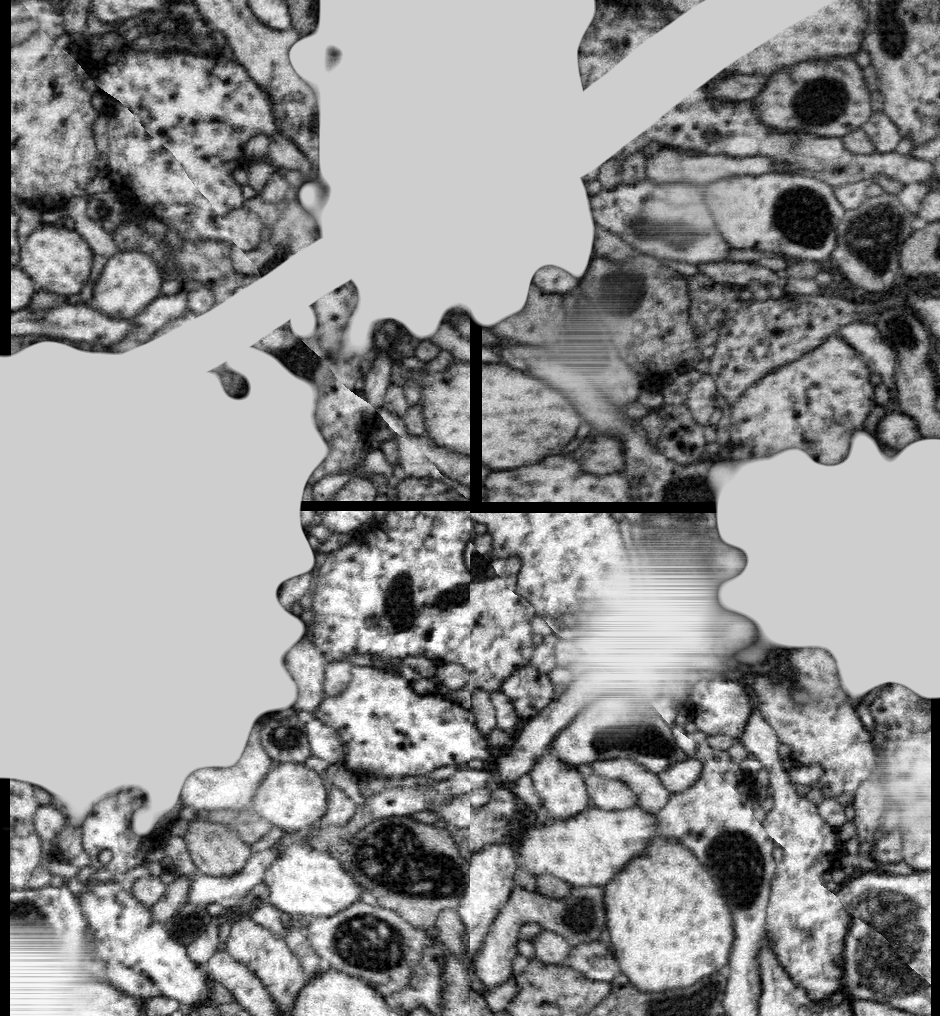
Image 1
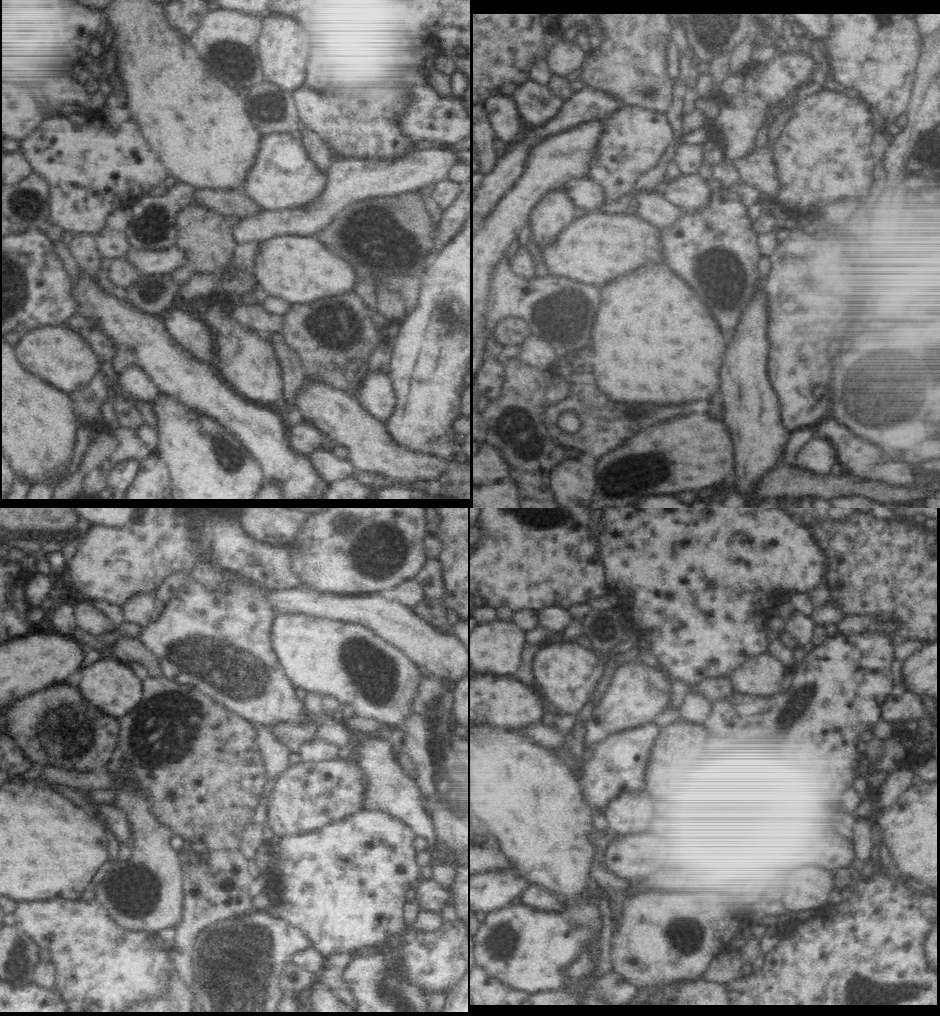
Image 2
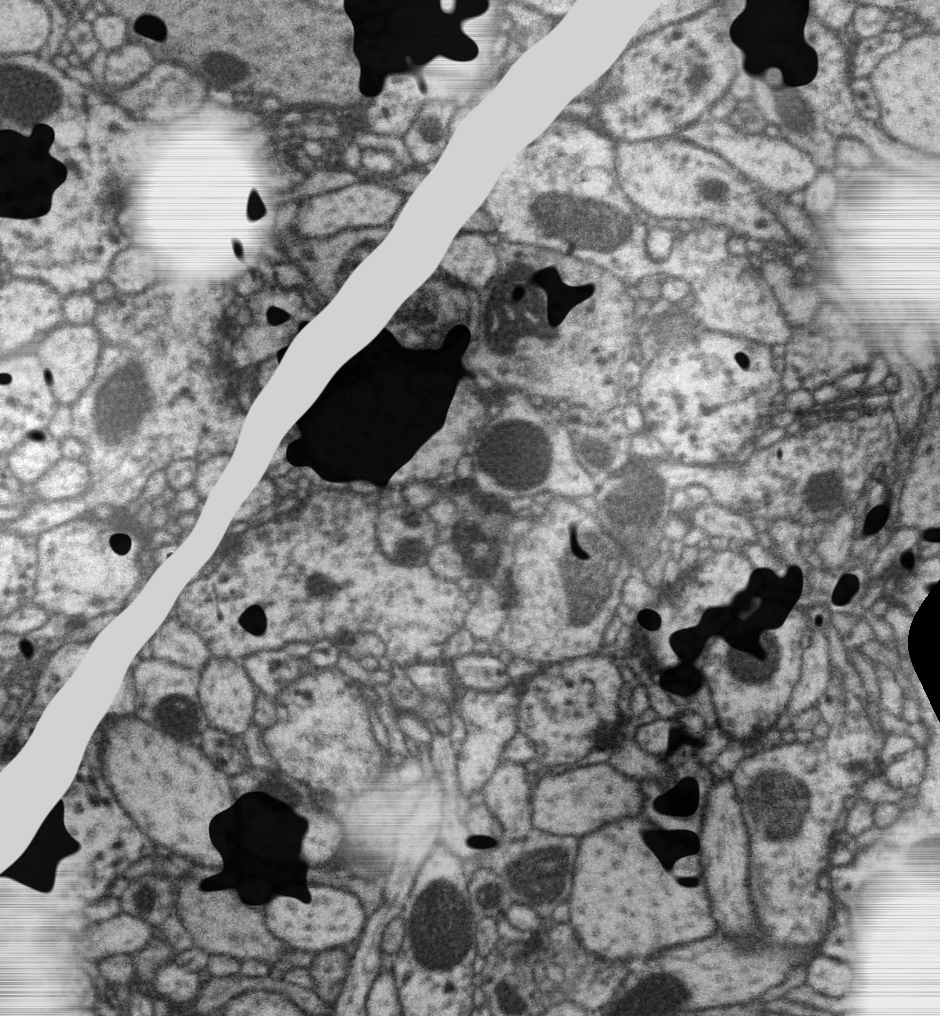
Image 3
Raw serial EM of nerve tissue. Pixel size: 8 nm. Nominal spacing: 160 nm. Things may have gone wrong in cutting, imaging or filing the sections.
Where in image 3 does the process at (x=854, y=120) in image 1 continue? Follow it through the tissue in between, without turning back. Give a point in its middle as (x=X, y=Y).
(x=670, y=79)

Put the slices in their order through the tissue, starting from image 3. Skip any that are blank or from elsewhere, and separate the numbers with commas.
3, 2, 1

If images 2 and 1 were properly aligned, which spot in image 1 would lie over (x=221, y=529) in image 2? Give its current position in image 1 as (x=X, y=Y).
(x=626, y=38)

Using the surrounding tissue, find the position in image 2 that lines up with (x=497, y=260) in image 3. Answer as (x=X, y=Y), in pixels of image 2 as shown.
(x=147, y=690)

